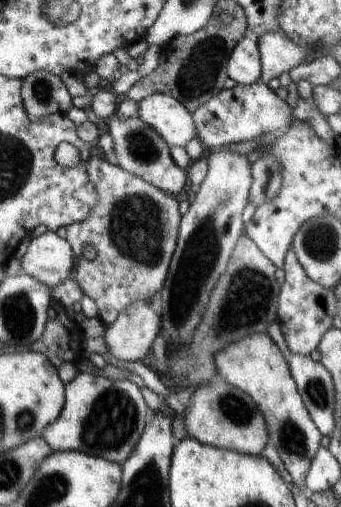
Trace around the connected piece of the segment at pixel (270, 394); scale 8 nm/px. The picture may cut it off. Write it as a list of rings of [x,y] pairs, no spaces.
[[[266,333],[252,334],[244,340],[238,340],[236,344],[230,344],[228,348],[222,348],[222,352],[216,352],[214,364],[225,383],[242,390],[252,398],[255,407],[263,415],[268,440],[276,448],[294,486],[307,490],[304,480],[312,460],[321,448],[320,441],[323,435],[314,425],[302,402],[298,388],[290,375],[286,356],[281,354],[278,346]]]

